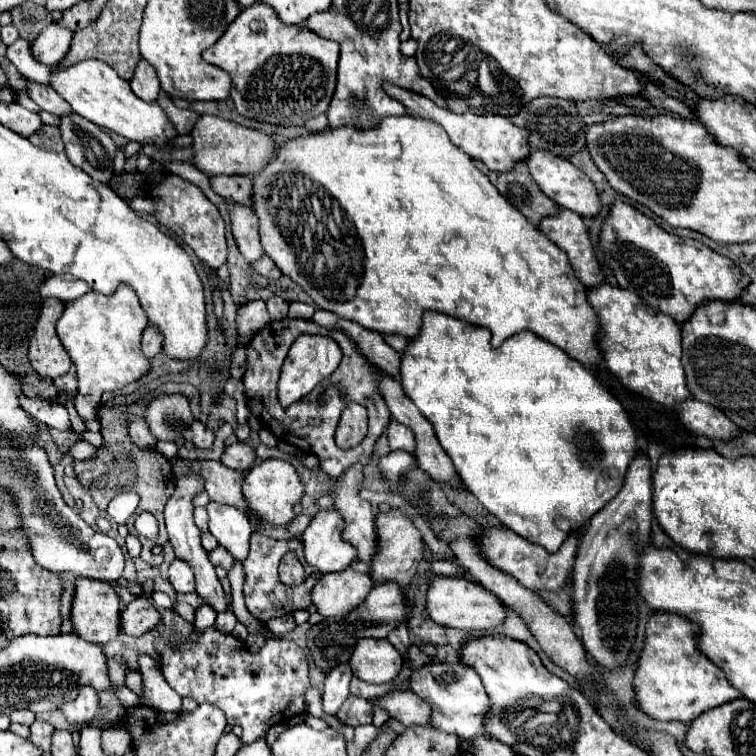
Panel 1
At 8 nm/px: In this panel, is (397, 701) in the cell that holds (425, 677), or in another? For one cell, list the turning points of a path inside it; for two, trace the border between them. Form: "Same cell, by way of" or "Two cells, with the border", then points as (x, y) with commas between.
Two cells, with the border (412, 691), (415, 692), (415, 694), (418, 694), (421, 698), (423, 698), (424, 701), (429, 702), (429, 704), (431, 705), (432, 727)

